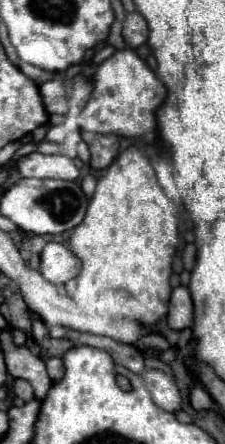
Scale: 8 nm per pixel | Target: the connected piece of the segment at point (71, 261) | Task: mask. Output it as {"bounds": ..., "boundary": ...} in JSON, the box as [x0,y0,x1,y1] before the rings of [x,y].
{"bounds":[40,243,80,285],"boundary":[[[46,243],[40,253],[40,273],[54,285],[62,285],[80,273],[80,259],[62,243]]]}

